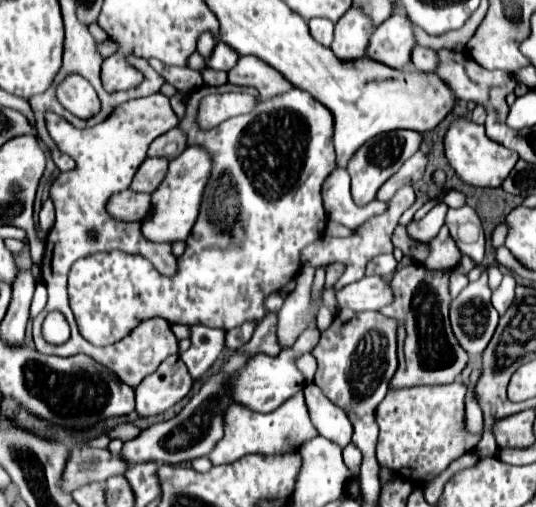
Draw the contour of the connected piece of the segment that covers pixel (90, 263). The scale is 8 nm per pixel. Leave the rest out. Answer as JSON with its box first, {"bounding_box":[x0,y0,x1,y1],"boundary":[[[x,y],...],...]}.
{"bounding_box":[69,84,335,346],"boundary":[[[233,84],[201,86],[193,90],[185,104],[185,116],[179,128],[187,134],[189,146],[197,144],[213,156],[213,172],[201,200],[197,224],[185,240],[187,248],[179,256],[179,270],[175,276],[161,276],[143,256],[125,254],[119,250],[105,254],[91,254],[73,264],[69,272],[69,302],[75,314],[79,332],[95,346],[109,346],[125,338],[141,320],[161,316],[171,324],[203,324],[211,328],[231,330],[249,320],[261,322],[265,312],[265,298],[287,286],[301,268],[301,248],[319,240],[327,226],[327,214],[321,202],[321,184],[335,168],[333,150],[333,116],[309,92],[293,88],[271,100],[257,100],[251,114],[241,114],[225,120],[209,132],[201,132],[195,122],[197,106],[203,96],[215,92],[247,92],[259,98],[255,88],[241,88]]]}

